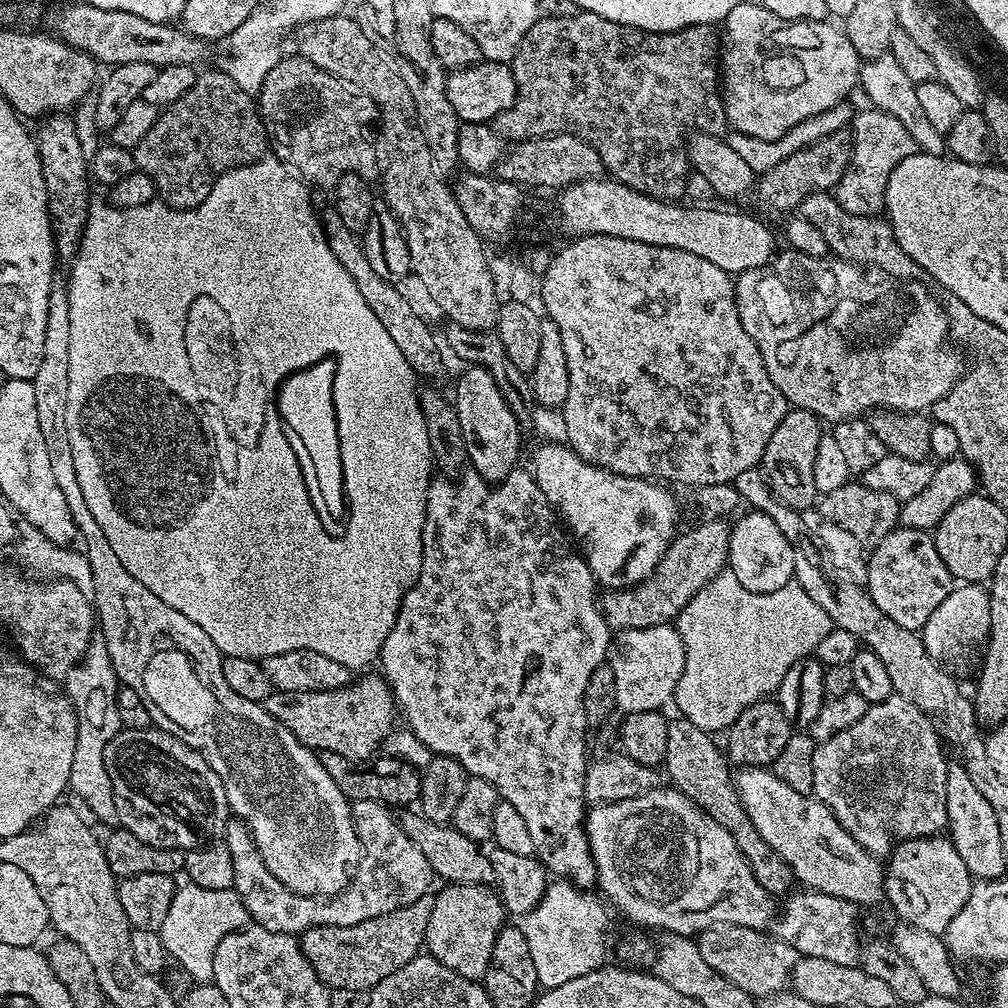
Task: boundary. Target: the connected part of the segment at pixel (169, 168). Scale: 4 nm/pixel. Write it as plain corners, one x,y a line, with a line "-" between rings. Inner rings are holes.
210,70
201,71
194,86
190,86
190,90
186,90
178,102
168,105
157,115
150,132
132,149
132,156
136,159
136,171
146,174
150,182
154,182
157,197
169,208
197,208
223,172
261,160
269,148
270,141
260,121
257,101
227,74

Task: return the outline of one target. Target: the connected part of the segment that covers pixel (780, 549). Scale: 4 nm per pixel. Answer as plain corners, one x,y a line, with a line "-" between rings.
759,510
745,511
745,516
731,525
728,534
727,567
754,594
770,594
774,590
782,590
782,586
794,580
794,550
790,542
786,542
786,534
778,530
778,522

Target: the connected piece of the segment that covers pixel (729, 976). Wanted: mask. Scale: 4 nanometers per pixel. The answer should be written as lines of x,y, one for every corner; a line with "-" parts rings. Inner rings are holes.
715,924
699,933
700,953
709,966
714,966
714,970
718,970
722,978
734,982
734,986
757,998
773,996
775,992
783,992
789,987
792,967
800,961
801,955
779,936
768,934
759,928

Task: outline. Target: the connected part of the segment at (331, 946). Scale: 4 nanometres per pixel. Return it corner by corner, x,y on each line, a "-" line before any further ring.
427,894
405,908
358,922
357,925
314,926
298,936
300,949
306,962
314,966
314,974
318,974
318,978
329,989
337,993
367,993
376,988
382,978
390,978
390,974
402,970
402,966
421,955
425,947
424,935
426,922
430,922
432,901
433,897

